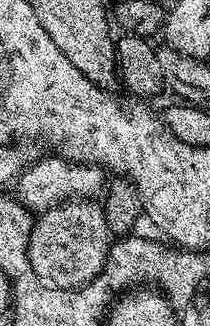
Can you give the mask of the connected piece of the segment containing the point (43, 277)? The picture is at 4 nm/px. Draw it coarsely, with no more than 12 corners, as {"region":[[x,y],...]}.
{"region":[[70,199],[29,232],[31,271],[81,289],[109,261],[102,206]]}

